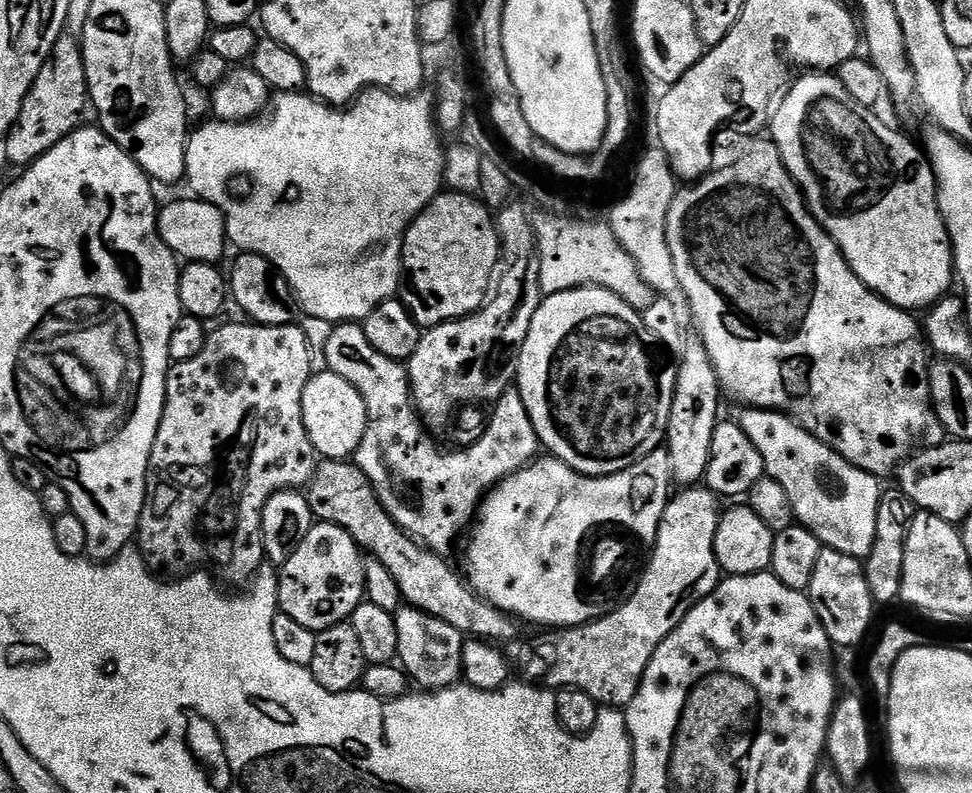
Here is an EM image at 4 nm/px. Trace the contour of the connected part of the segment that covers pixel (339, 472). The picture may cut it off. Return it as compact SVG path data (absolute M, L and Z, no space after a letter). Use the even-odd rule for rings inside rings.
M321 459L316 466L316 473L306 486L306 497L309 502L310 510L317 521L325 524L333 524L339 528L344 528L346 534L350 534L359 546L371 559L382 562L386 570L398 582L398 590L401 597L411 607L421 608L426 614L454 626L465 638L475 638L495 642L497 645L504 646L513 640L521 639L521 625L517 623L508 613L498 610L489 600L481 598L477 592L473 591L472 585L467 583L463 575L460 576L447 564L443 555L429 552L423 544L412 539L407 532L403 532L397 524L386 514L382 502L376 497L376 491L366 478L366 474L357 466L355 462L348 460L326 460Z

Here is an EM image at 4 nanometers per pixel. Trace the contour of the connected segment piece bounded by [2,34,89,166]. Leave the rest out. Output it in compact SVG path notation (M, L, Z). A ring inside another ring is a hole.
M62 34L46 53L38 78L34 78L14 126L3 137L5 158L19 166L33 164L39 156L46 154L46 150L58 146L62 138L81 127L80 115L84 112L84 104L86 108L88 103L88 79L80 43L75 37Z

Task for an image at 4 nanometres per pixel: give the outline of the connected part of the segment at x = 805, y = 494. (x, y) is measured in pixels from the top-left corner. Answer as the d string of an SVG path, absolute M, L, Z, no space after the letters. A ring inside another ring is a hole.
M745 407L738 423L742 430L758 446L758 454L762 454L762 462L767 476L779 482L782 490L790 494L790 506L793 517L803 527L811 530L825 548L833 548L842 554L850 554L857 558L866 558L874 546L876 527L878 526L878 506L882 495L881 481L868 472L863 472L846 458L839 456L828 444L823 444L814 434L807 432L804 427L791 416L783 412L772 412L768 408Z

